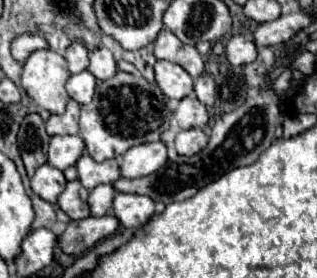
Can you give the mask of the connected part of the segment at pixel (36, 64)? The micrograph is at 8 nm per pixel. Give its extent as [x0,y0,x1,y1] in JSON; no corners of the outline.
[21,50,69,114]

